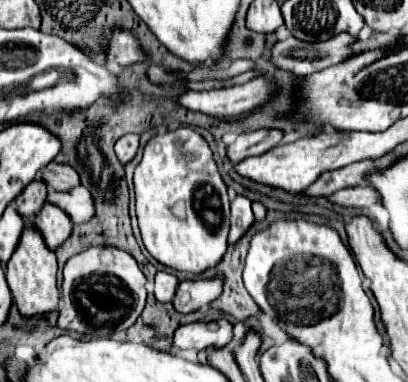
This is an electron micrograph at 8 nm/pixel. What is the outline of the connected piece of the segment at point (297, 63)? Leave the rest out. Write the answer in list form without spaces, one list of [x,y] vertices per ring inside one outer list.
[[[335,35],[321,43],[307,43],[295,37],[287,37],[283,41],[275,41],[271,47],[271,63],[277,69],[295,73],[295,75],[309,75],[315,71],[323,71],[331,65],[341,63],[349,57],[349,43],[357,39],[351,35]]]

